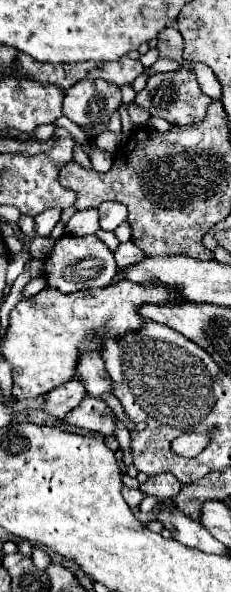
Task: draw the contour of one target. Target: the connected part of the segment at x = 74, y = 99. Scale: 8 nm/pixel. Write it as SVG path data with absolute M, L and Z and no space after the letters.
M81 80L65 92L63 114L93 134L101 134L109 126L111 112L121 106L121 92L105 80Z

